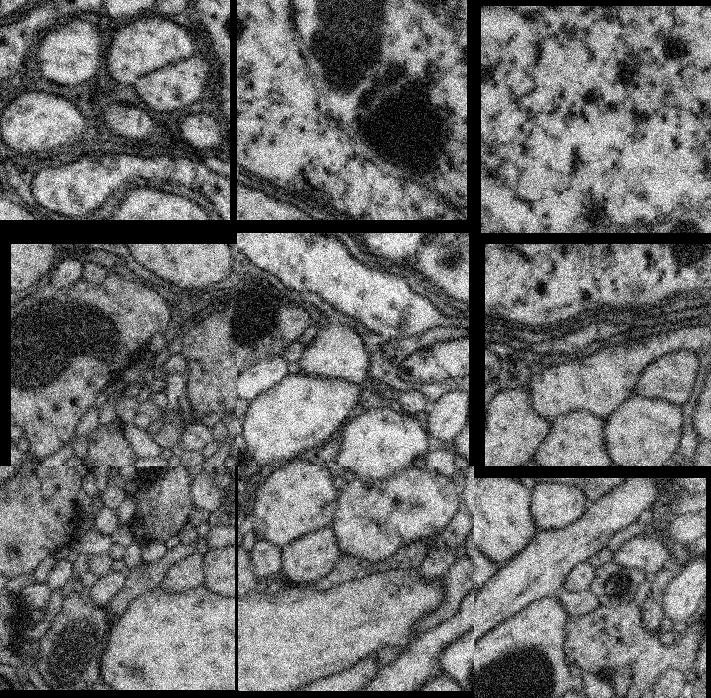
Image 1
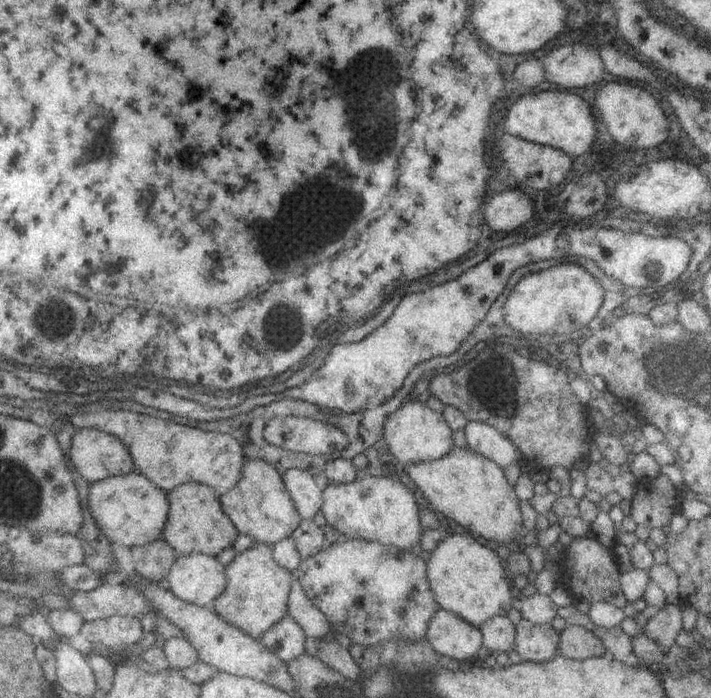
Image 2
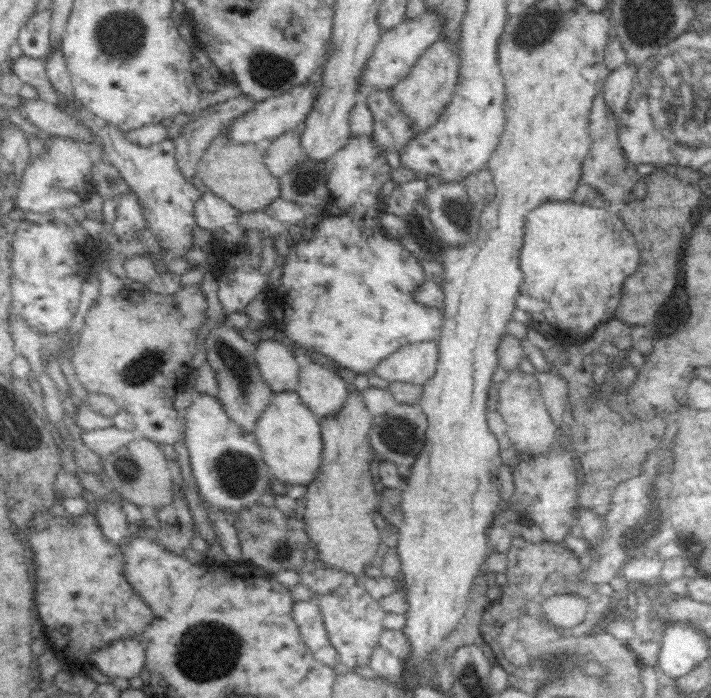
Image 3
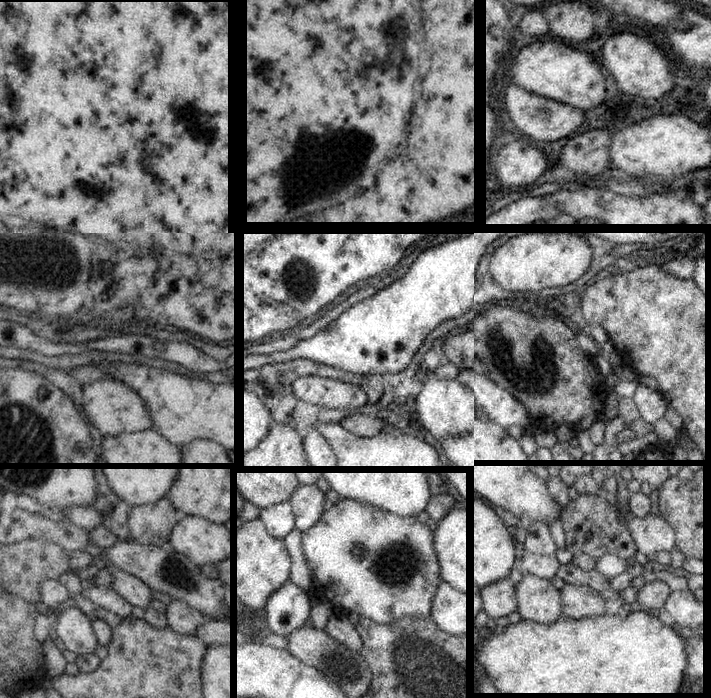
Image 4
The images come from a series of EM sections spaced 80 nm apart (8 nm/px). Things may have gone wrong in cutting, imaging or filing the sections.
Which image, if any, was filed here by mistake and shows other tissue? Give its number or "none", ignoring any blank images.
3

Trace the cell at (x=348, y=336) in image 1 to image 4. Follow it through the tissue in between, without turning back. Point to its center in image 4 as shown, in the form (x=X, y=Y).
(x=445, y=408)

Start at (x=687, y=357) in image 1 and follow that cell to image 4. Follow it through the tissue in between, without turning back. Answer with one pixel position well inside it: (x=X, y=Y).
(x=114, y=407)

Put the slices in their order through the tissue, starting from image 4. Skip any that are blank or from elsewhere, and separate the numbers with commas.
4, 2, 1

